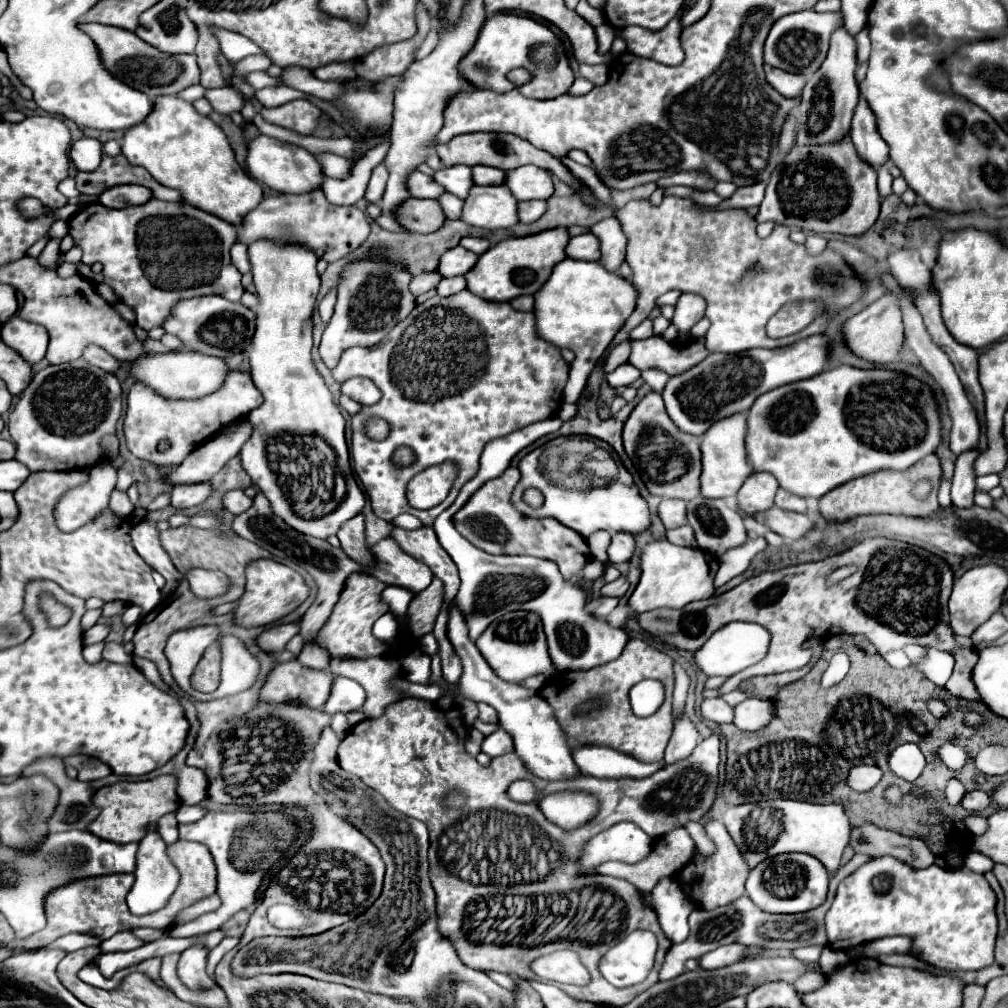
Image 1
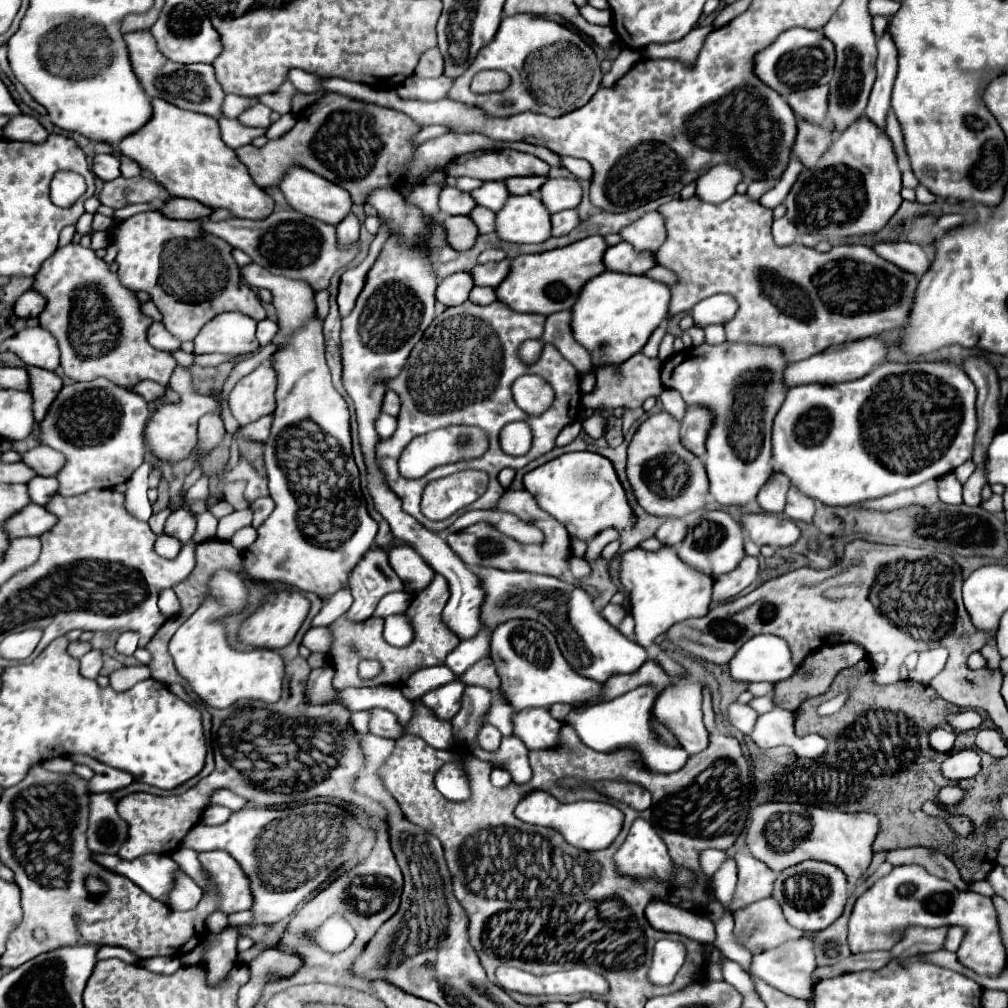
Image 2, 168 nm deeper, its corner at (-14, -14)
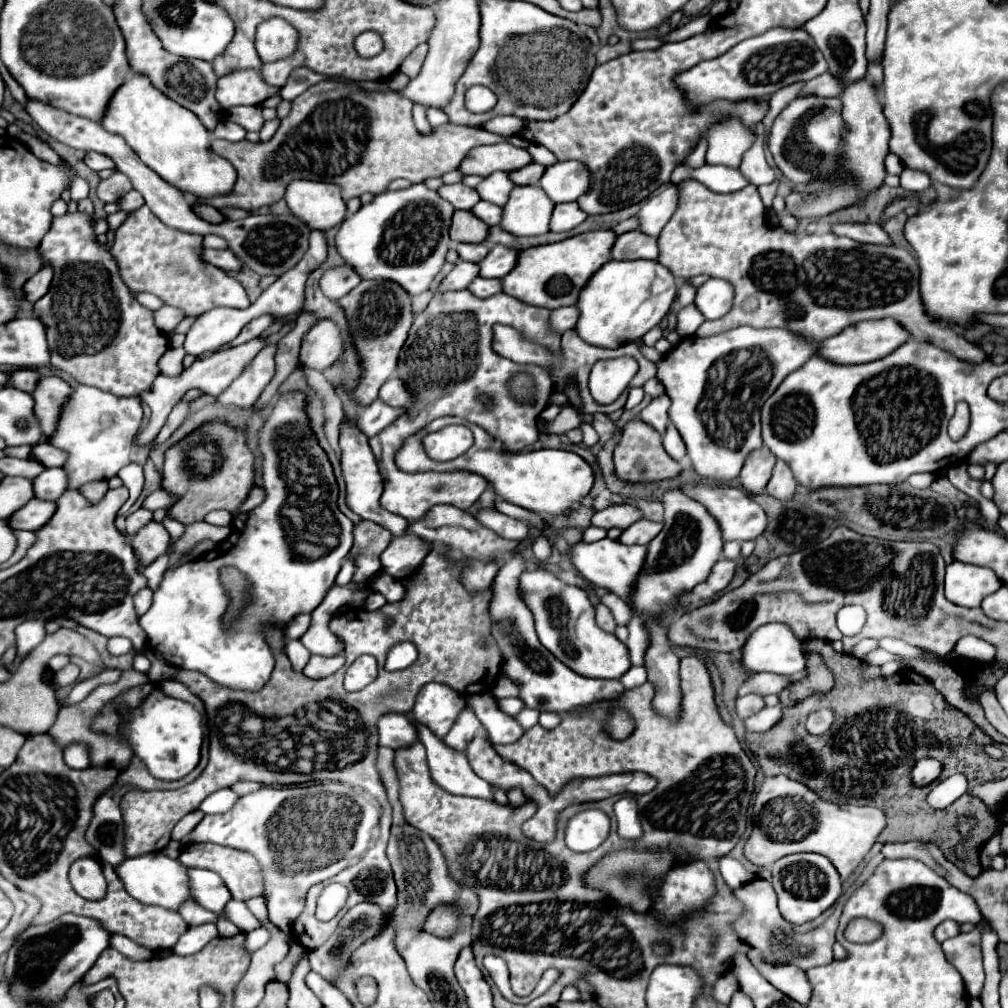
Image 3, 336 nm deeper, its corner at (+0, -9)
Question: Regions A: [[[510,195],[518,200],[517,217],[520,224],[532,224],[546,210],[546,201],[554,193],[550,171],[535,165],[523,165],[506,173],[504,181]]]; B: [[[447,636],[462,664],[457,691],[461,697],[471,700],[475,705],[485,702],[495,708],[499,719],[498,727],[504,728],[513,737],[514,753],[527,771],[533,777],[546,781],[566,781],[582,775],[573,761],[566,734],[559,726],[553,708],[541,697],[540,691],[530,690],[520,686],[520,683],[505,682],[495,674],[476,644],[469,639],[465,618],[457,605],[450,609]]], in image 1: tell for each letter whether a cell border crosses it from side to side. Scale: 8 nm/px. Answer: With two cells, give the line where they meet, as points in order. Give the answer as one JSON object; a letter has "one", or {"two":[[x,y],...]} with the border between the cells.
{"A":{"two":[[518,201],[527,199],[543,199],[545,201]]},"B":"one"}

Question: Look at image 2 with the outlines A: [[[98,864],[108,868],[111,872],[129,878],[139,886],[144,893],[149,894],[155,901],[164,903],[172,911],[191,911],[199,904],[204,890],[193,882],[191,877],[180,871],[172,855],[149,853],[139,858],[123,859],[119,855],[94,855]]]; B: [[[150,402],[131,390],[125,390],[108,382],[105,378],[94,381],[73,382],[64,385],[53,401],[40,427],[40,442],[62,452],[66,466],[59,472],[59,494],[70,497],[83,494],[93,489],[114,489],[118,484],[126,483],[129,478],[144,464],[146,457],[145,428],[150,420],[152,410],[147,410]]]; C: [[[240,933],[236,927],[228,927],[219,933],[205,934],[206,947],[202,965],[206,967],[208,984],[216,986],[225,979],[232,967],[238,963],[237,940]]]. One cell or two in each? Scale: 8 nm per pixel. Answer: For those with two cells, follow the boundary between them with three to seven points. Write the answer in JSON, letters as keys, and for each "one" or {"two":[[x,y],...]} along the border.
{"A":{"two":[[179,870],[174,878],[173,888],[169,892],[165,904]]},"B":"one","C":"one"}

